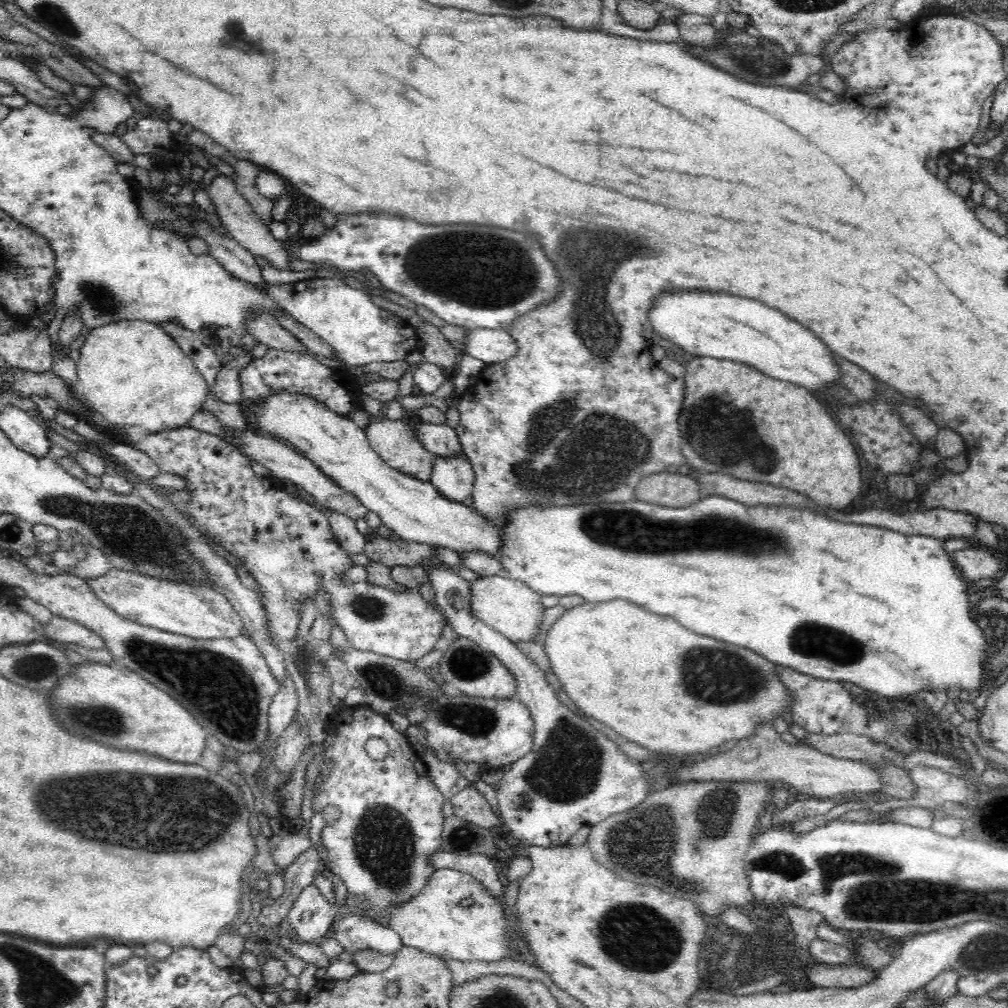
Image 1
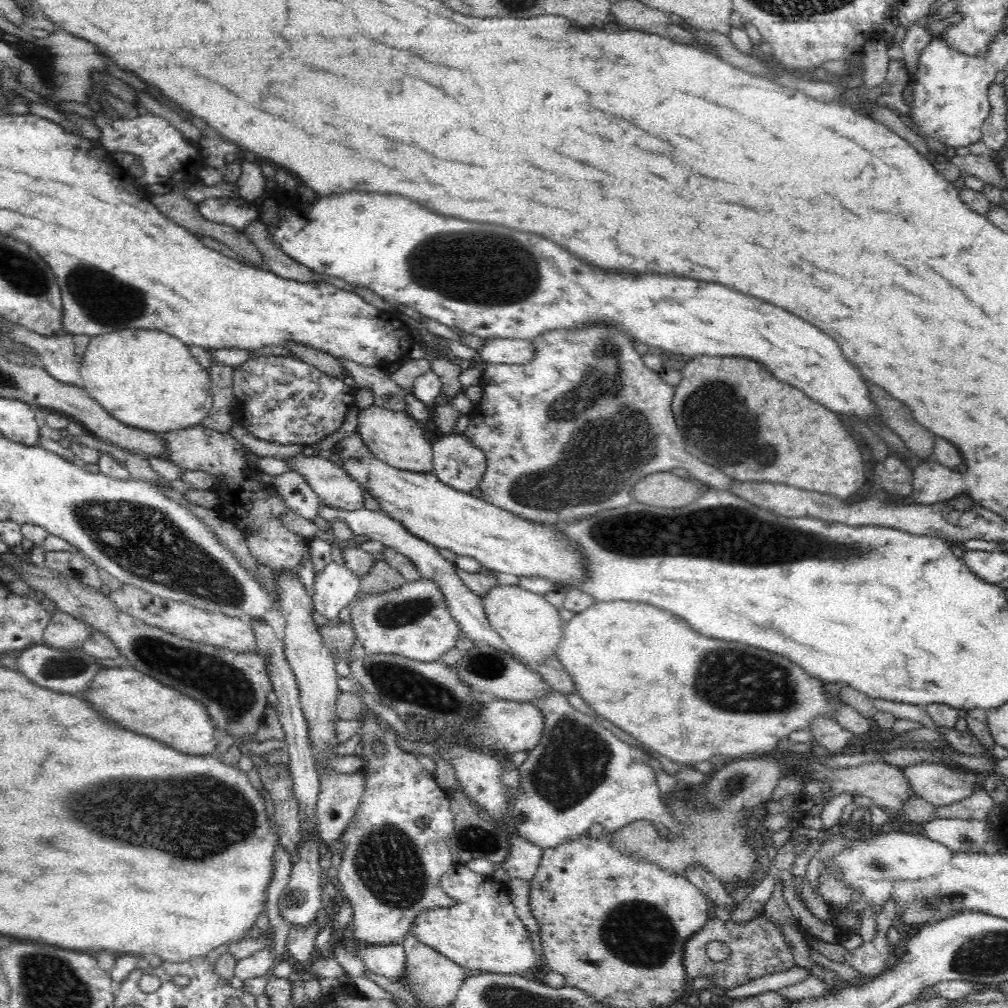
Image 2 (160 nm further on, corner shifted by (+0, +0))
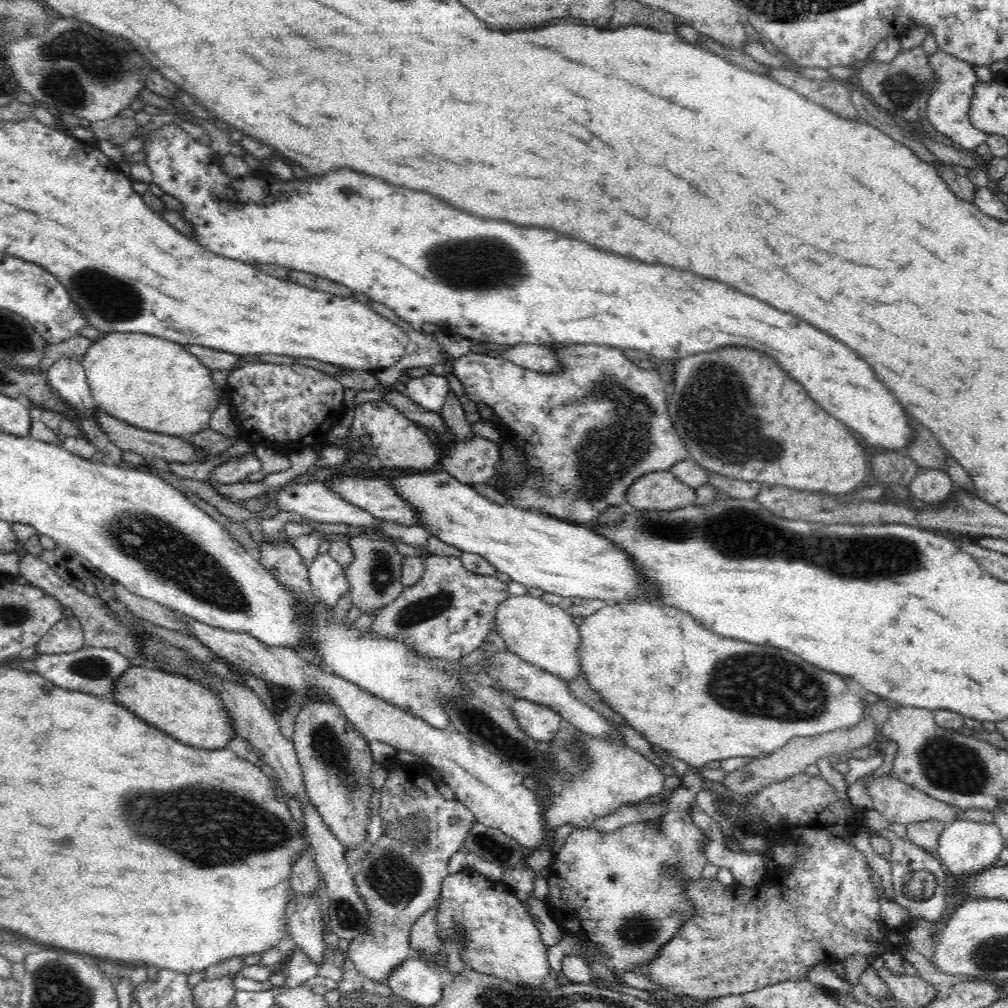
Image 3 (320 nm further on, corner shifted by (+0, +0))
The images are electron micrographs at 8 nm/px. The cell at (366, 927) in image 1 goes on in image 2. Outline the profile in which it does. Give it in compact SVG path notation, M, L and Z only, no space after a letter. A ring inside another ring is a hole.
M401 942L388 946L356 944L354 952L372 973L384 976L392 982L402 982L406 978L407 957Z

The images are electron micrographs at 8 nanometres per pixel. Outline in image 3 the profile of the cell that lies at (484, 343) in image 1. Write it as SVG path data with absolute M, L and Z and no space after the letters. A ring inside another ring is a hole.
M514 345L498 355L523 369L540 374L557 374L563 370L555 352L546 345Z

